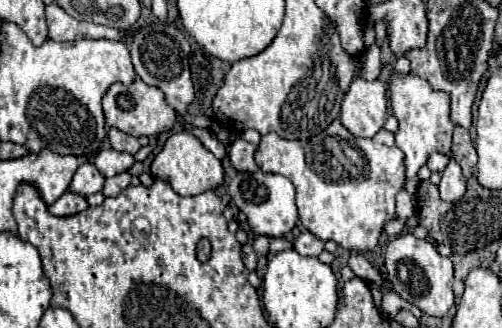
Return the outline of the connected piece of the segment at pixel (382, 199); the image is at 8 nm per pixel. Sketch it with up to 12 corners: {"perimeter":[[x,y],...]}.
{"perimeter":[[338,119],[262,135],[256,165],[296,187],[302,225],[372,251],[404,189],[394,133]]}

